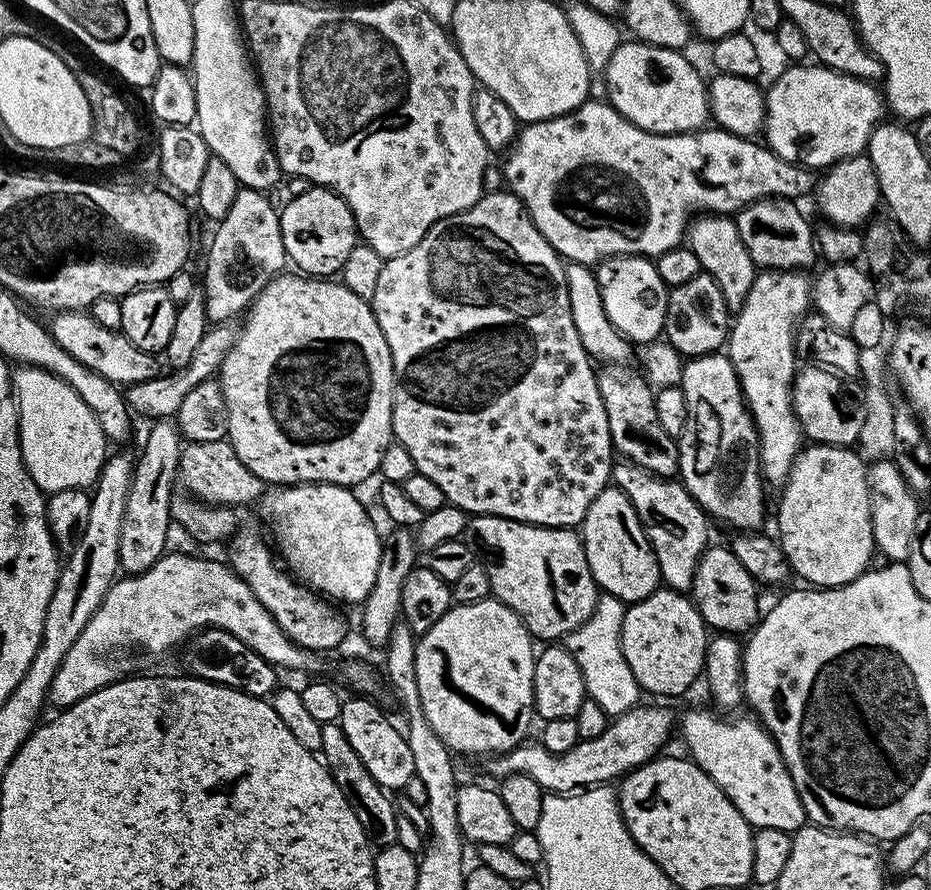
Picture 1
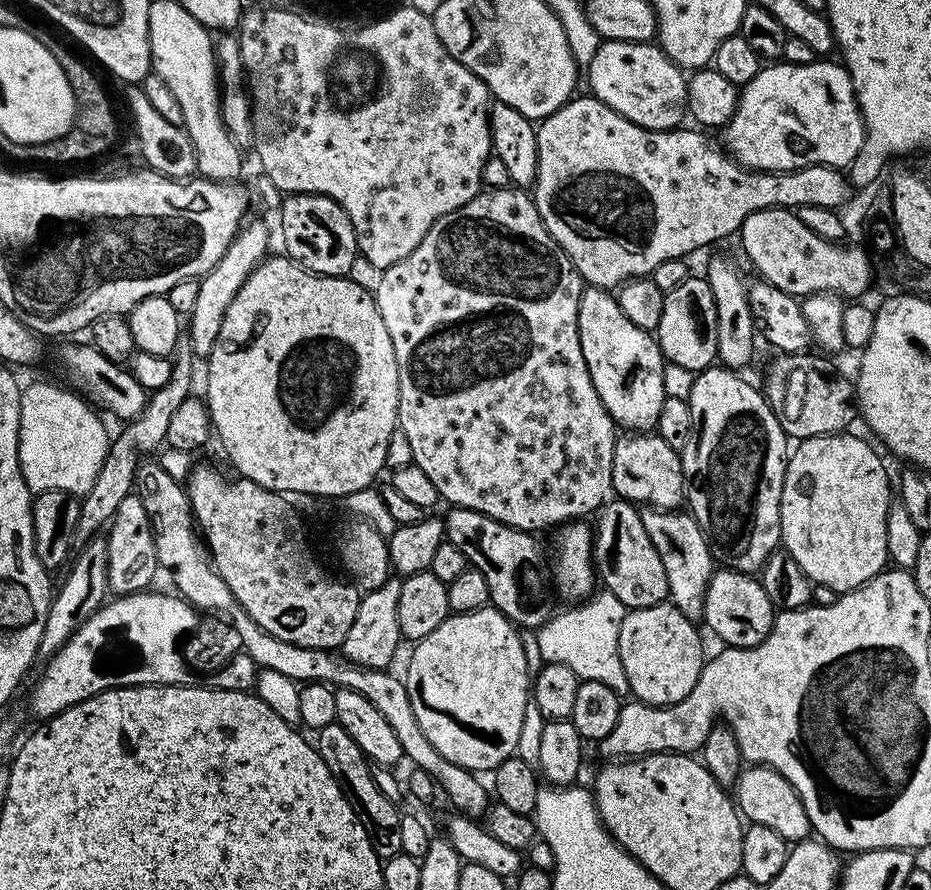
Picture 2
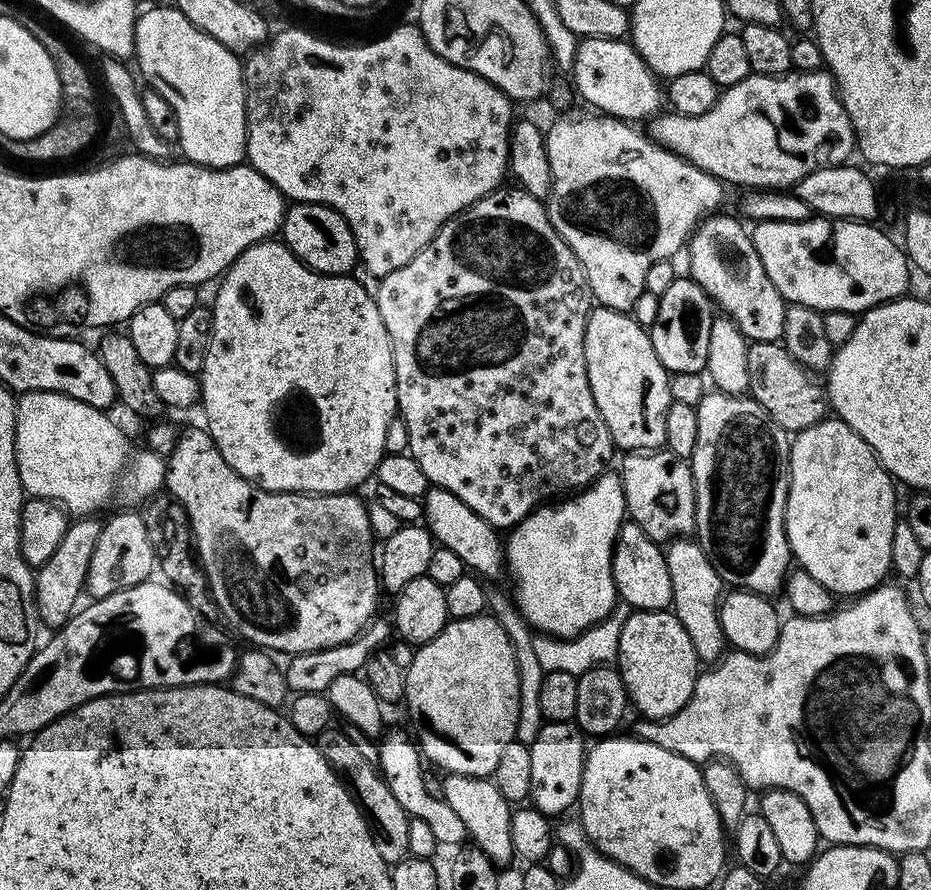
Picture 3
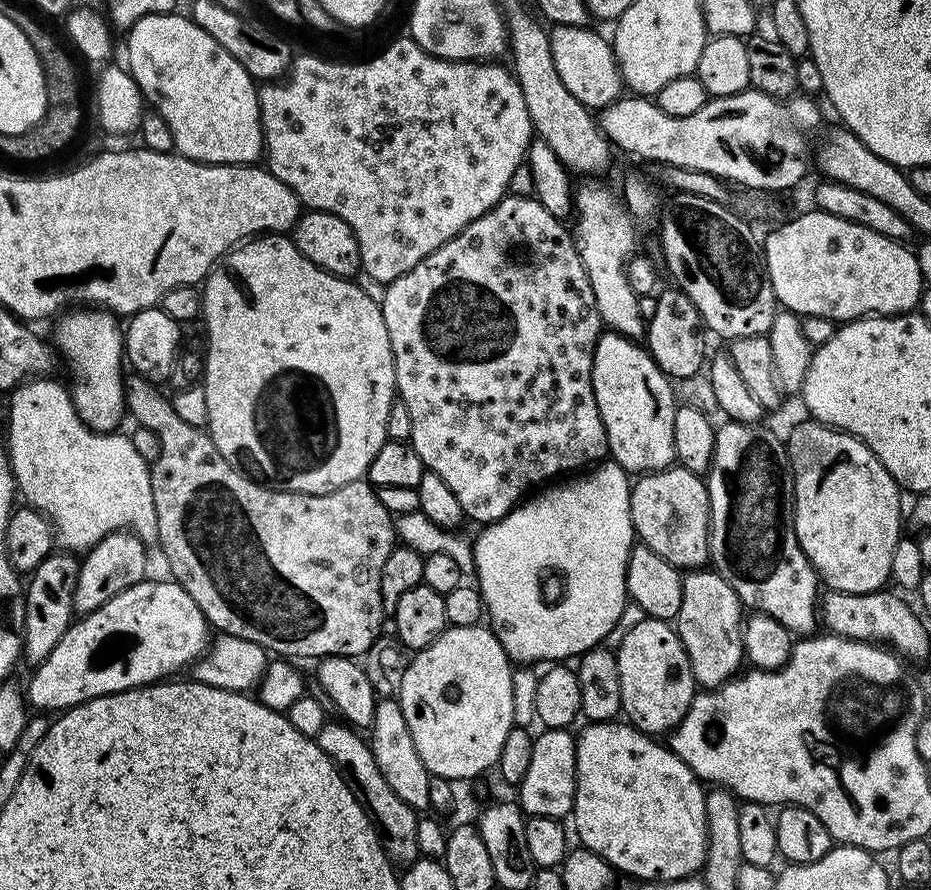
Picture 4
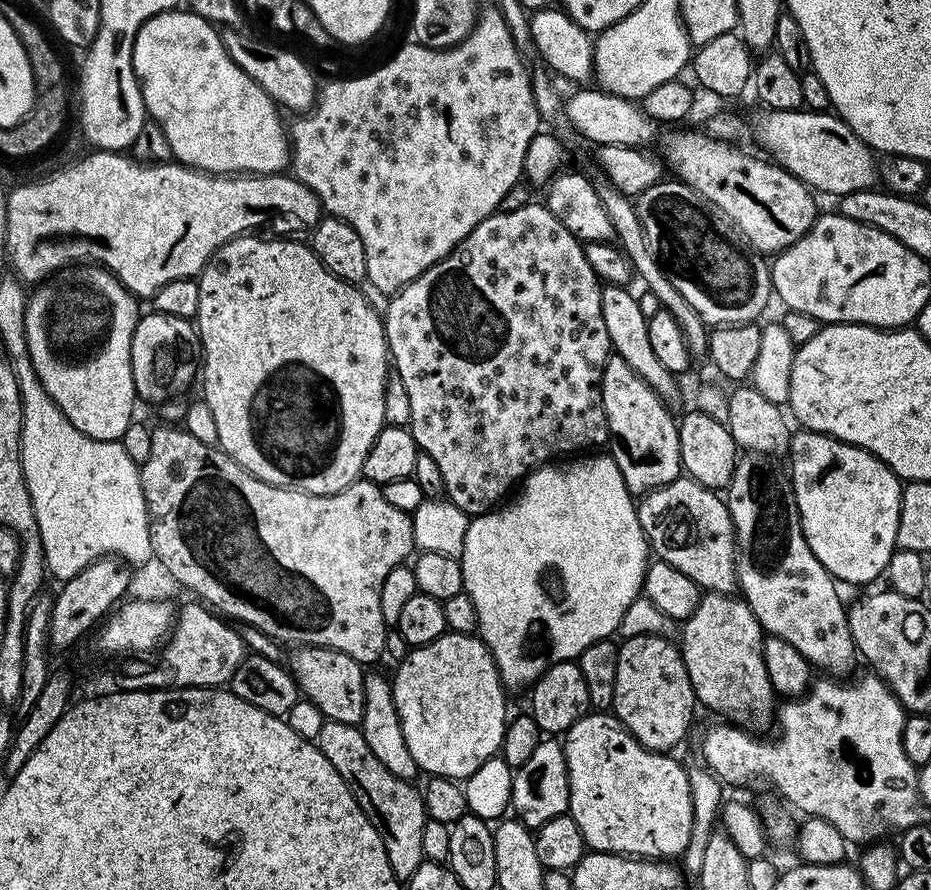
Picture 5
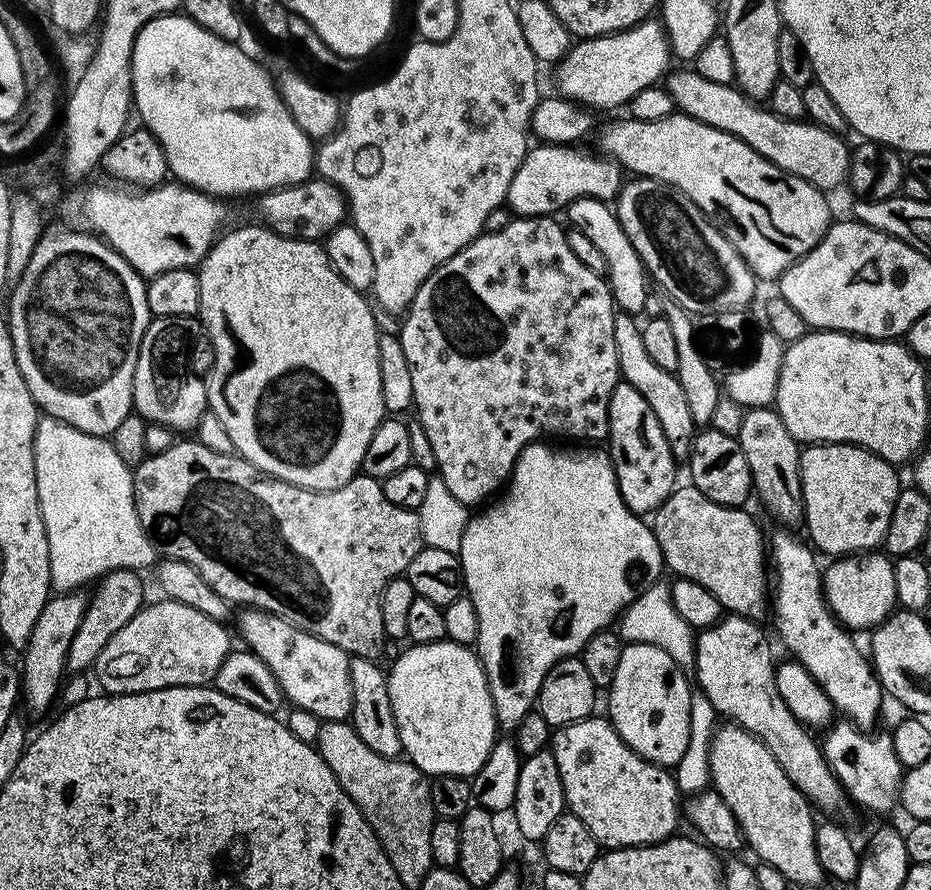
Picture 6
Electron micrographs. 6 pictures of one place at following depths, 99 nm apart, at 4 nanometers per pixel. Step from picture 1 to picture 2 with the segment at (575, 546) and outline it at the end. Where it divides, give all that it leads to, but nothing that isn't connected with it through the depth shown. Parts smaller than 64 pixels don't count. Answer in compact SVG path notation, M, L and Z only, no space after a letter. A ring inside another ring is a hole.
M455 506L447 510L448 516L443 517L445 537L466 554L471 567L482 570L490 589L491 607L497 608L517 629L542 627L553 615L554 608L549 569L540 568L540 544L536 541L539 539L531 532L506 526L478 510Z

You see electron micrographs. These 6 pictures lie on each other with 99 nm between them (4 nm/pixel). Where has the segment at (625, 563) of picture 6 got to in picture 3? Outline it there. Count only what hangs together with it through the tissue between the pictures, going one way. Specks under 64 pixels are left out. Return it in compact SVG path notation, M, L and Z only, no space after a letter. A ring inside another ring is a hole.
M608 470L571 498L537 508L507 533L506 572L516 583L514 603L530 629L545 636L570 639L603 622L611 614L618 601L612 577L612 551L618 530L625 522L622 482L615 471Z

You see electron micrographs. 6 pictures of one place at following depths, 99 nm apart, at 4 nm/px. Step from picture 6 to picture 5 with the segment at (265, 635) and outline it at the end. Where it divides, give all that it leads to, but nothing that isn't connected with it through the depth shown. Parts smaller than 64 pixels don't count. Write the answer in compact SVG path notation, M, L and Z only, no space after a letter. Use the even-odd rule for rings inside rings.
M300 646L290 656L290 671L296 679L303 699L314 702L322 714L334 722L359 725L364 709L364 674L365 669L350 654L342 654L329 648L309 648Z

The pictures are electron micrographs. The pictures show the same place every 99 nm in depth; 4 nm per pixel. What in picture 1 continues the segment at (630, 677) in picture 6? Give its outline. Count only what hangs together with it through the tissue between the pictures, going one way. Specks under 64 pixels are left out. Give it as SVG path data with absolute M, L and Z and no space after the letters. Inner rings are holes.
M661 586L645 600L627 605L621 630L622 654L626 656L627 665L630 666L638 686L645 693L653 692L656 695L653 697L680 696L696 679L701 679L709 639L710 632L700 617L700 612L696 609L695 603L683 592L674 592L667 586Z

